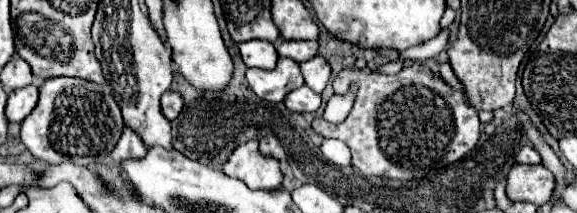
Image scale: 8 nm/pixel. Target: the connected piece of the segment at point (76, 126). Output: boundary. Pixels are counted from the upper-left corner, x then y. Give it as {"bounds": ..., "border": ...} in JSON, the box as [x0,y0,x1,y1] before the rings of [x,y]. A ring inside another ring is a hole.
{"bounds":[21,76,125,166],"border":[[[59,76],[49,78],[39,86],[39,102],[33,108],[33,112],[21,122],[21,142],[37,160],[43,160],[47,164],[61,164],[71,160],[73,164],[91,166],[95,162],[103,162],[109,156],[109,152],[119,142],[123,128],[125,124],[121,120],[119,106],[107,86],[99,86],[95,82],[87,82],[81,78]]]}

